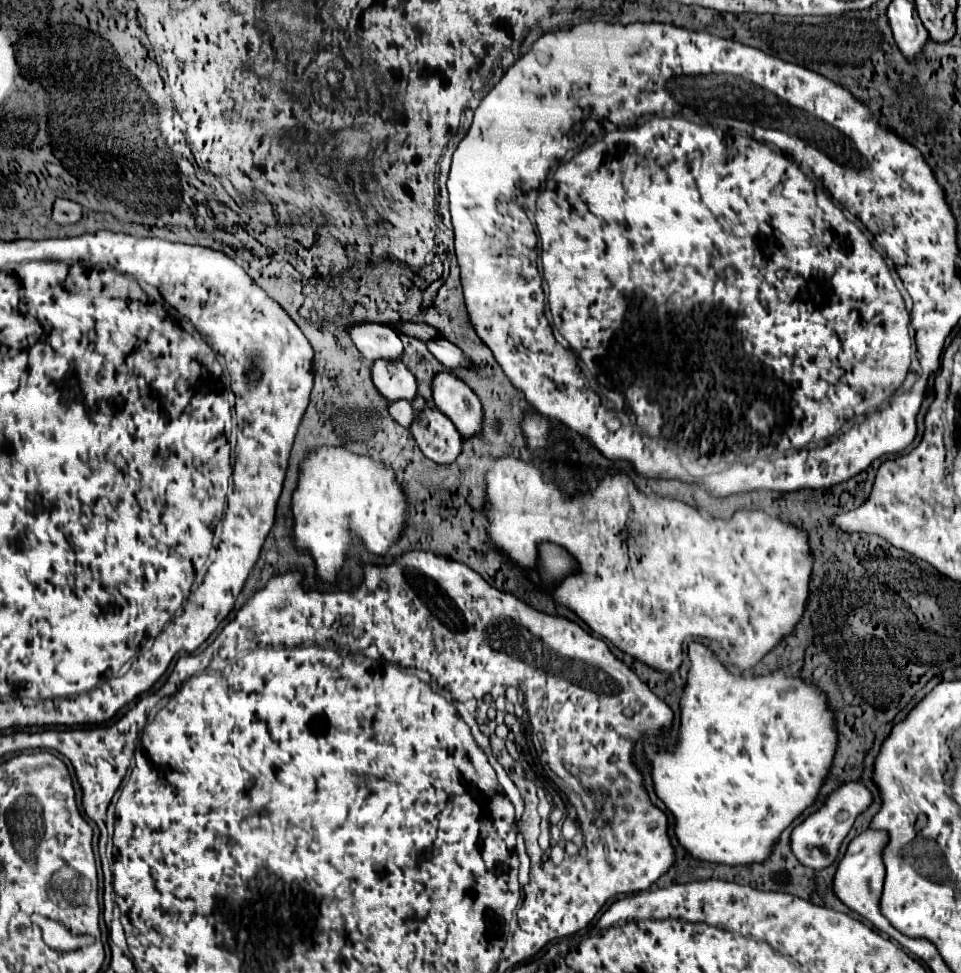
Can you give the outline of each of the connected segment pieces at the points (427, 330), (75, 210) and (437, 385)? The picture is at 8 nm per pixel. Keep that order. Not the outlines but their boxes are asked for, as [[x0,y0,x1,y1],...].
[[400,322,442,340],[52,200,82,224],[432,372,484,438]]

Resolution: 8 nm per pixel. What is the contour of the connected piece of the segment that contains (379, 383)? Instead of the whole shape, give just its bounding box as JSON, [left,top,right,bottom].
[372,360,418,402]

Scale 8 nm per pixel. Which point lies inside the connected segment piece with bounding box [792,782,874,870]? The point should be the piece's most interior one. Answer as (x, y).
(816, 842)

